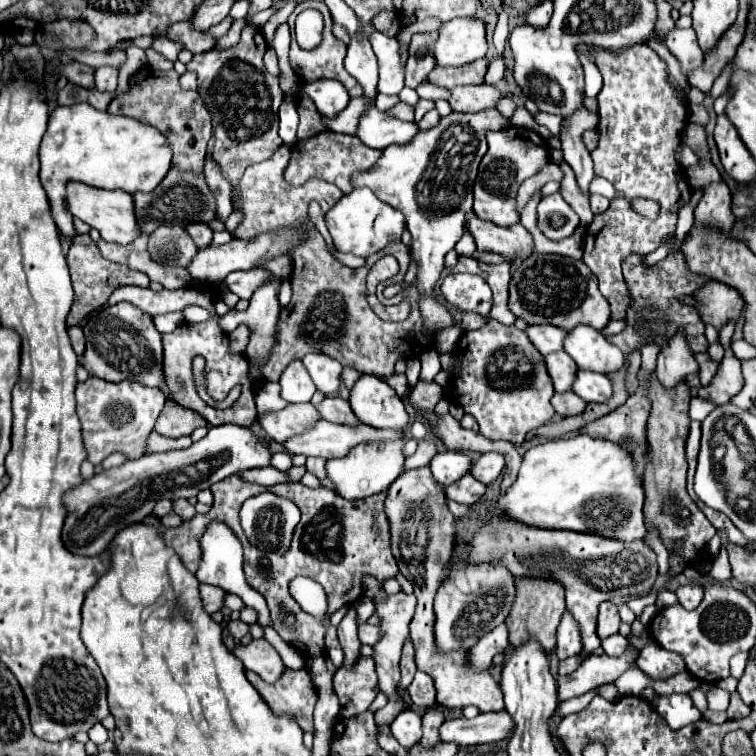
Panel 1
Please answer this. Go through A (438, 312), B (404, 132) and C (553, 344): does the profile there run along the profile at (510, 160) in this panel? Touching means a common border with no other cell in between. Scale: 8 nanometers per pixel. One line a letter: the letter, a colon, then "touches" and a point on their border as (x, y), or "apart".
A: touches (480, 161)
B: apart
C: apart

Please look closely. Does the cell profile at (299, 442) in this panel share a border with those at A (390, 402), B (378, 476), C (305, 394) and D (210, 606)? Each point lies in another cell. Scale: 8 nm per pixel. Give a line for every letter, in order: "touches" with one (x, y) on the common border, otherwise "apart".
A: touches (381, 428)
B: touches (364, 443)
C: apart
D: apart

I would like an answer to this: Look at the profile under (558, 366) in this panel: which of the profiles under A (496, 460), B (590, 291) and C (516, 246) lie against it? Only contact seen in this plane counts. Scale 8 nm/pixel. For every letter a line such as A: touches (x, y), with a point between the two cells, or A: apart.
A: apart
B: apart
C: apart

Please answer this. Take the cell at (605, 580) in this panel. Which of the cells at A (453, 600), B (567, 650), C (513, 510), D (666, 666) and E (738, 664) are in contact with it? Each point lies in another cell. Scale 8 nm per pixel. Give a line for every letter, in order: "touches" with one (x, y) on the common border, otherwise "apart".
A: touches (492, 564)
B: touches (577, 625)
C: touches (554, 529)
D: apart
E: apart

